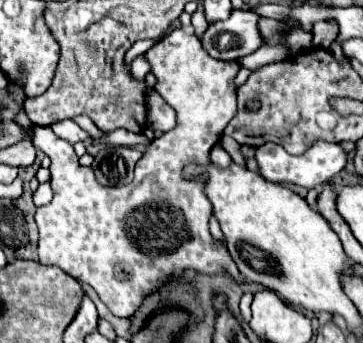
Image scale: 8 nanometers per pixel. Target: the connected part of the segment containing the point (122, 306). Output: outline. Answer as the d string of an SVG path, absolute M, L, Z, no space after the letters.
M174 30L160 42L156 42L144 58L152 66L156 76L154 90L164 98L178 112L178 124L174 130L156 138L144 152L144 156L136 164L136 176L128 186L120 188L106 188L100 186L94 178L92 168L84 168L78 164L78 156L72 144L60 140L48 126L34 128L34 146L40 148L46 156L50 156L50 184L54 190L54 198L50 204L40 206L36 210L36 224L38 224L38 256L42 264L60 266L72 278L82 284L92 286L100 300L108 306L114 316L128 318L138 308L140 300L156 290L168 274L182 274L184 270L192 268L200 274L216 276L220 272L228 274L238 284L244 284L240 270L236 270L236 262L228 254L228 248L222 240L214 240L208 230L208 220L212 216L212 204L204 194L206 174L184 178L184 168L190 164L208 166L210 150L220 140L222 130L236 114L236 86L234 76L240 70L236 62L222 62L212 58L200 44L194 34L186 34L182 30Z

